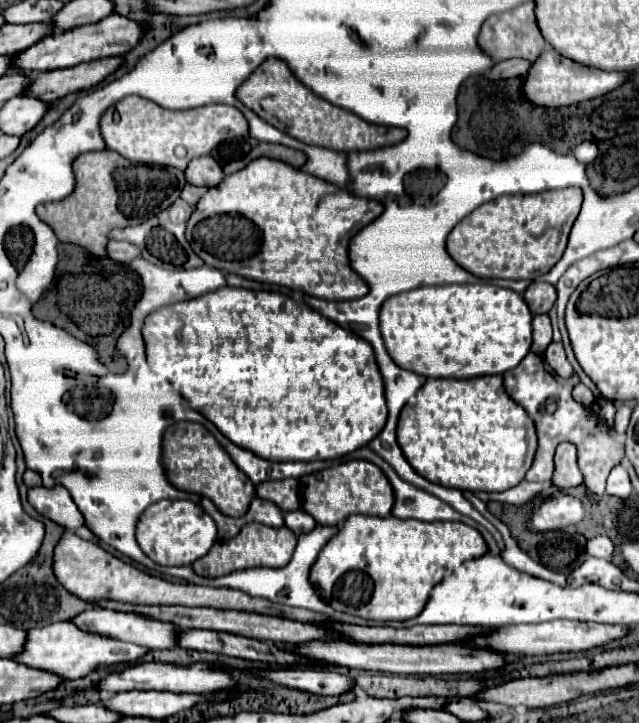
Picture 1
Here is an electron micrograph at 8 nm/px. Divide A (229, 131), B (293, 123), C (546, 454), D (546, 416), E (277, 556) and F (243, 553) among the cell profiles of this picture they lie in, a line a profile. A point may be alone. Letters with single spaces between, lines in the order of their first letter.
A
B
C D
E F

